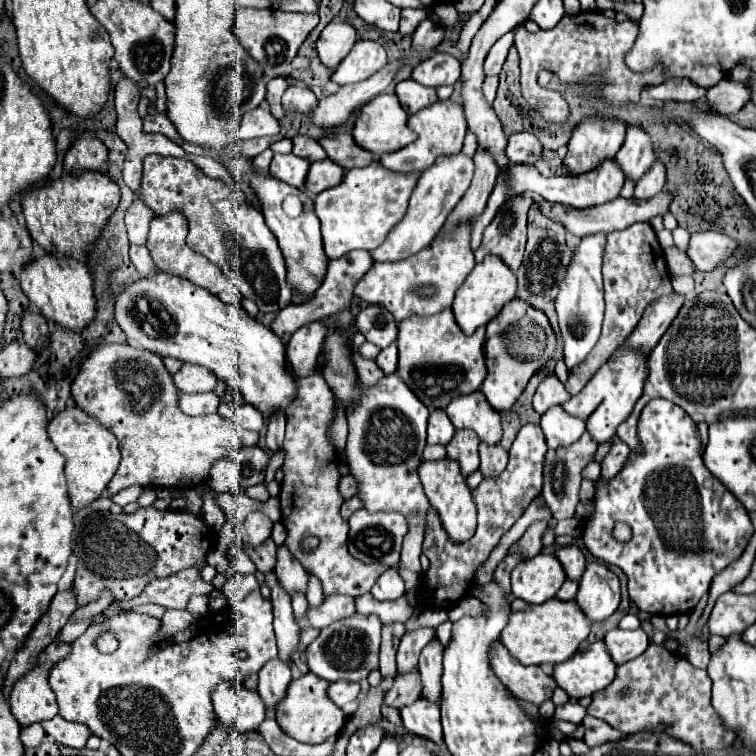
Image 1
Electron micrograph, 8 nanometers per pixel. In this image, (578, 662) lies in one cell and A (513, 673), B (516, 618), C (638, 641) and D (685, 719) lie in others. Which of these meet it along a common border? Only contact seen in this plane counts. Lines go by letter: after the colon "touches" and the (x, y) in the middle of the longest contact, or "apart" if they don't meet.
A: touches (554, 680)
B: touches (566, 659)
C: touches (609, 653)
D: touches (609, 684)

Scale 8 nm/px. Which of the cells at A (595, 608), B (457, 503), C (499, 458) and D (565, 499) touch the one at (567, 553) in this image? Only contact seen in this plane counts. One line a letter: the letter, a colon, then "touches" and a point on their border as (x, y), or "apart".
A: touches (584, 570)
B: apart
C: apart
D: apart

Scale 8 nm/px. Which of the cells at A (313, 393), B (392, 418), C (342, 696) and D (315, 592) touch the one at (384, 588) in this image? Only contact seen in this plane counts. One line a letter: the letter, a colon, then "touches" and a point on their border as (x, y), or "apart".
A: touches (376, 580)
B: touches (401, 578)
C: apart
D: apart

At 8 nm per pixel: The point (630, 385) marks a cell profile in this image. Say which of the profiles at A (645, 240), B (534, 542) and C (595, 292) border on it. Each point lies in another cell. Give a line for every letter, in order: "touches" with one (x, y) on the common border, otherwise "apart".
A: touches (597, 370)
B: apart
C: apart

